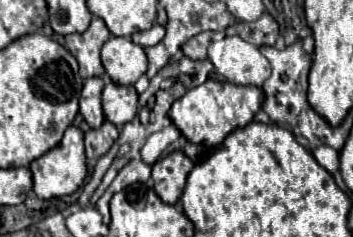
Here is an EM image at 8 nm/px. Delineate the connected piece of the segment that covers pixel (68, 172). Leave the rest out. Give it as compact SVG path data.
M70 126L66 130L62 142L56 148L52 148L50 152L46 152L44 156L40 156L38 160L34 160L30 164L30 170L34 174L34 192L38 198L48 200L48 198L66 196L66 194L76 192L88 174L86 154L84 154L84 132L78 126Z

